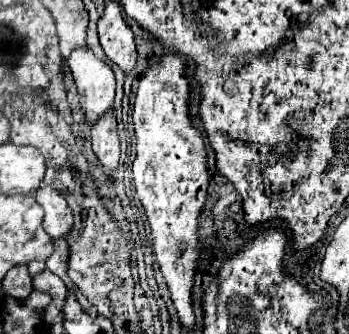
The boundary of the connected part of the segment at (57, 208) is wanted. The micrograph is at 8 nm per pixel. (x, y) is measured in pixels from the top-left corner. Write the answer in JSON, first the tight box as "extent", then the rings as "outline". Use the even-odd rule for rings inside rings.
{"extent":[36,185,74,239],"outline":[[[42,185],[36,193],[36,201],[44,207],[44,231],[52,239],[62,239],[72,231],[74,217],[66,199],[52,187]]]}

